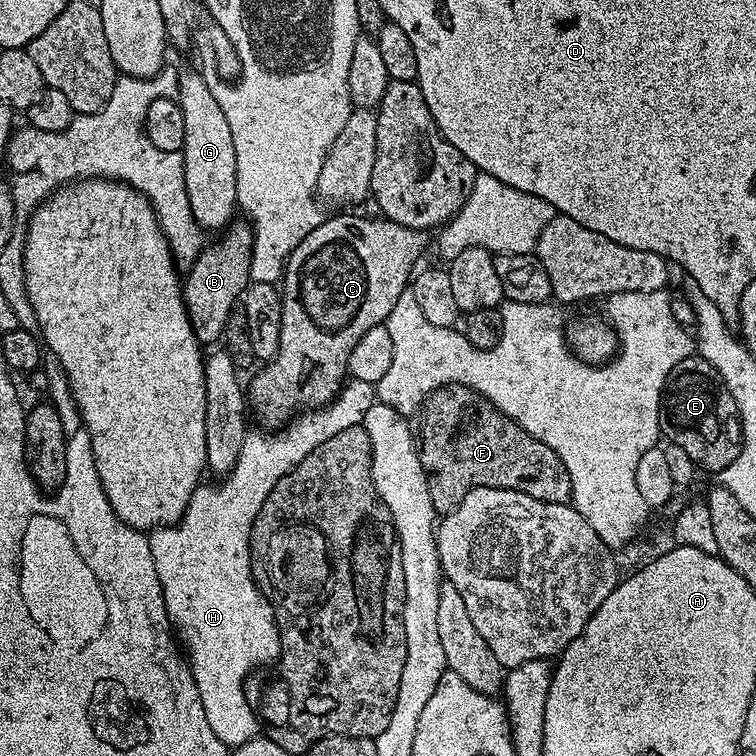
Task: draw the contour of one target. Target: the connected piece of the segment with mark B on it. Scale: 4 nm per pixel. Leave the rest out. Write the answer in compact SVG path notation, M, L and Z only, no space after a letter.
M238 220L230 224L223 233L222 242L210 248L205 247L184 278L183 302L196 340L204 346L221 341L234 307L250 283L253 233L251 227L245 221L242 222Z

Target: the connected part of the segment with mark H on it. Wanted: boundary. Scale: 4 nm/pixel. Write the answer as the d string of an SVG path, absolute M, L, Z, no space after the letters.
M349 379L347 383L341 387L339 394L334 397L330 403L325 404L323 408L301 411L295 419L283 425L283 428L285 427L284 432L276 432L280 430L260 430L264 432L256 432L256 430L249 431L246 442L238 454L238 462L232 467L232 471L229 472L227 476L223 477L219 482L216 482L220 484L201 483L194 490L194 494L190 498L190 502L186 506L186 510L182 514L180 521L178 521L175 526L153 528L148 536L148 541L150 542L150 558L154 558L154 570L158 570L158 582L164 591L164 601L166 602L168 618L172 622L173 629L178 633L179 643L186 653L188 667L192 669L192 677L198 686L198 694L202 698L202 710L206 710L206 722L210 722L210 730L214 730L214 734L218 734L220 741L228 745L229 749L236 748L240 744L245 744L246 741L251 740L258 732L258 717L256 711L250 706L250 702L244 693L244 686L248 677L257 671L256 667L258 667L259 664L269 664L269 666L272 666L275 665L280 658L280 631L276 625L276 615L272 613L270 602L261 594L260 589L256 587L256 580L252 576L250 534L252 533L254 522L258 518L258 514L262 510L262 506L266 502L270 490L274 490L274 486L278 486L278 482L286 474L290 474L290 470L297 468L306 458L306 454L310 454L310 450L322 446L322 442L327 442L329 438L334 438L334 434L338 434L342 430L361 427L364 422L366 410L370 410L370 406L375 403L377 403L375 384Z

